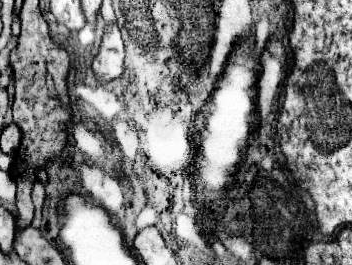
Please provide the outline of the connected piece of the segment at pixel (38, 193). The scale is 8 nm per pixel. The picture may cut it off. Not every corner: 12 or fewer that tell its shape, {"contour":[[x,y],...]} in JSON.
{"contour":[[35,182],[31,195],[35,215],[31,225],[42,226],[45,186]]}

